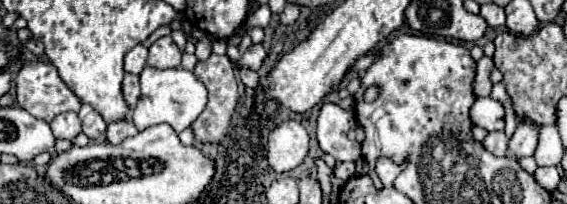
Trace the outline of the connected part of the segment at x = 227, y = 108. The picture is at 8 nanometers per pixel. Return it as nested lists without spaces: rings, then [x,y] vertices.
[[[210,55],[208,61],[198,61],[192,73],[208,89],[208,105],[202,111],[202,115],[190,125],[190,129],[194,133],[196,143],[218,145],[226,137],[230,117],[234,115],[234,109],[236,109],[236,103],[238,103],[238,83],[236,83],[234,63],[230,63],[230,59],[226,55]]]

